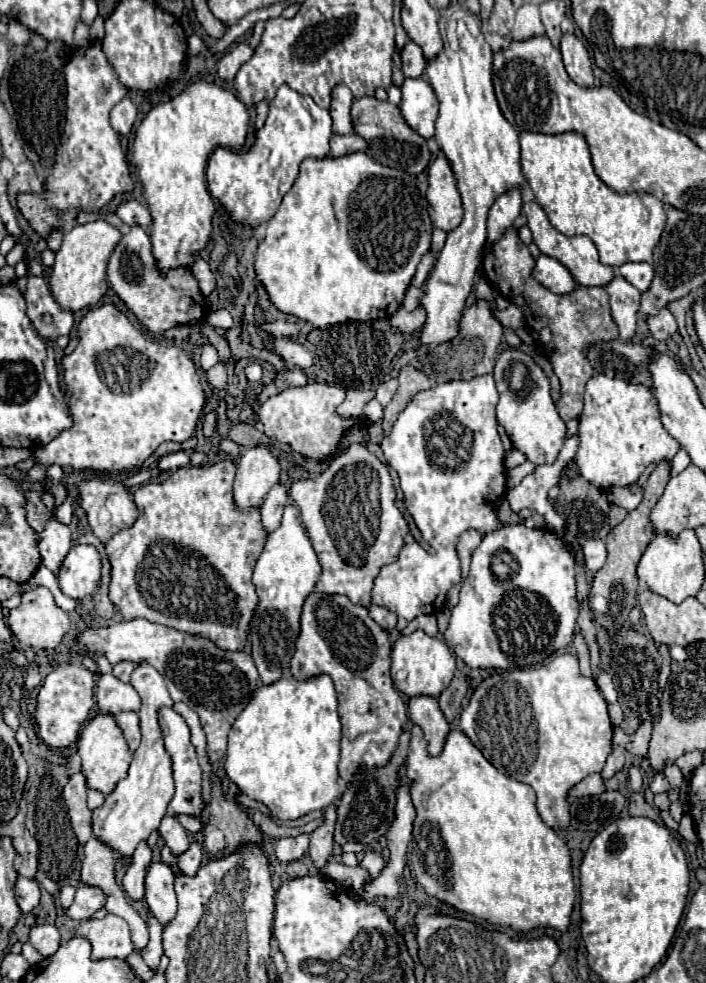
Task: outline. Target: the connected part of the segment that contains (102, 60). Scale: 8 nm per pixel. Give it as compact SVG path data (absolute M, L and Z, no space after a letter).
M89 45L85 57L71 57L63 71L67 83L67 117L57 147L57 161L53 173L47 177L47 195L19 195L19 209L39 235L47 235L53 227L63 227L79 211L105 207L117 193L133 191L119 135L109 125L109 111L127 95L127 89L119 83L99 45Z

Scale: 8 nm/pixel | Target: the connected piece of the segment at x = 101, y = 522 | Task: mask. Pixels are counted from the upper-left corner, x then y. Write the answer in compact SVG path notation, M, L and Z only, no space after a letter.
M93 477L93 479L81 481L77 491L79 491L79 505L87 515L87 523L91 525L95 537L99 537L103 543L109 541L115 533L119 533L123 529L129 529L139 517L135 501L133 501L129 489L121 481Z

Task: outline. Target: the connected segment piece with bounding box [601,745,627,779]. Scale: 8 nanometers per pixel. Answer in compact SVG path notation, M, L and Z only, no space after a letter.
M613 747L613 751L611 751L611 755L607 757L607 763L605 763L605 767L603 767L603 771L601 771L601 777L605 777L605 779L611 779L617 771L621 771L623 767L625 767L625 763L627 763L627 757L625 757L625 749L621 749L621 747Z

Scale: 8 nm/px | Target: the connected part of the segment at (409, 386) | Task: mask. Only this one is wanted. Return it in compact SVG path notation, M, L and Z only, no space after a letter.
M403 365L401 371L399 371L399 375L397 375L397 381L399 381L399 389L397 389L397 393L393 395L393 401L385 407L383 433L389 433L389 431L391 431L397 413L411 401L413 395L417 395L419 391L431 387L427 375L425 375L421 369L413 367L413 365Z

